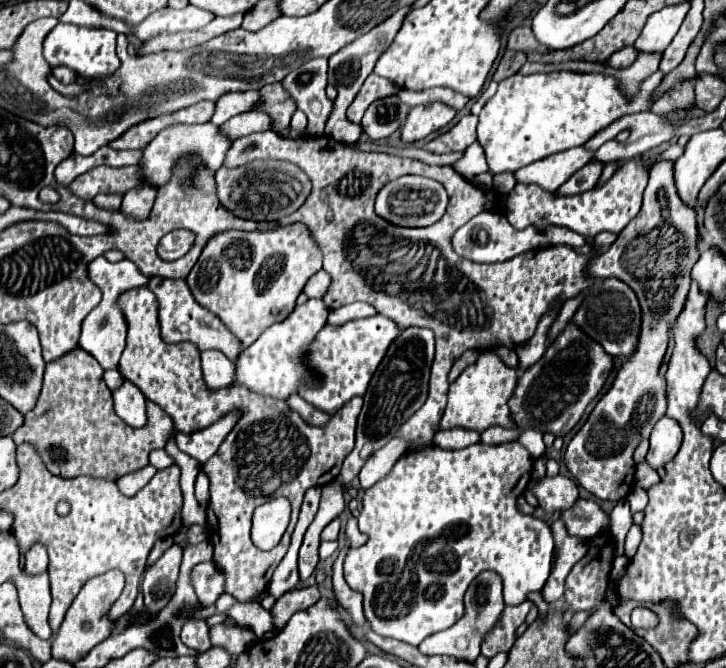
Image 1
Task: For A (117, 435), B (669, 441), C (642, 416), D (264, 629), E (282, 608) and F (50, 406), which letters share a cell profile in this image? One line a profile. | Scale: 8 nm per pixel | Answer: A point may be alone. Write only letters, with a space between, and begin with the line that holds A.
A F
B
C
D
E

